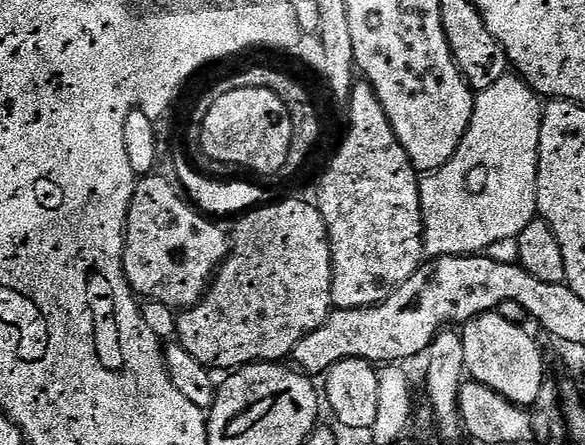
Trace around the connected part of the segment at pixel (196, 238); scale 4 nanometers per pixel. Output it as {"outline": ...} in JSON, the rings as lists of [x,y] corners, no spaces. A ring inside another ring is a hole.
{"outline":[[[144,176],[135,183],[127,212],[127,232],[123,235],[123,274],[127,276],[132,293],[148,302],[156,301],[167,304],[174,311],[182,311],[197,304],[207,292],[219,266],[227,258],[229,233],[214,225],[211,222],[214,220],[200,212],[194,204],[184,200],[174,184],[171,186],[165,178],[155,176]]]}

